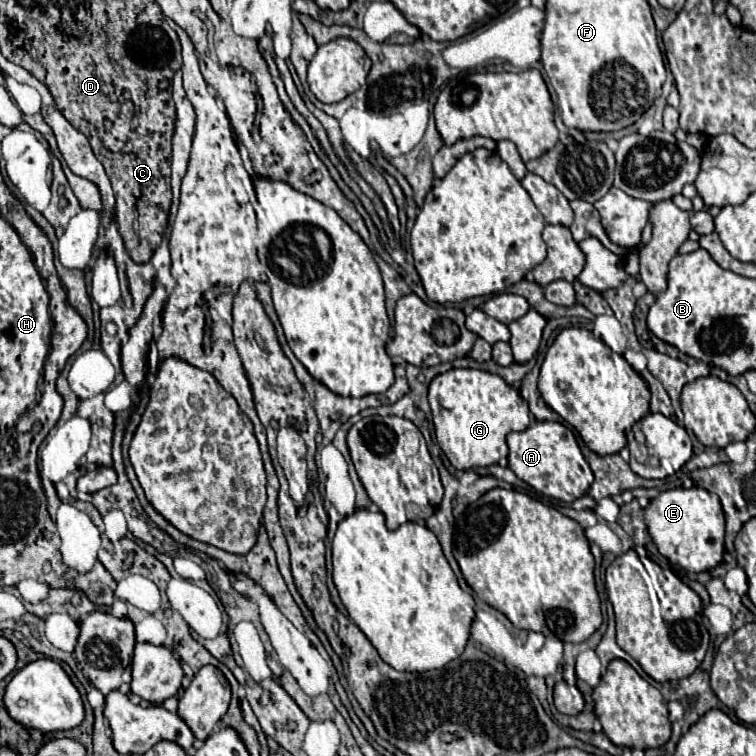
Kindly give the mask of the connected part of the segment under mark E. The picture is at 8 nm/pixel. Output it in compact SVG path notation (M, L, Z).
M675 488L661 492L645 508L645 524L659 552L687 572L711 570L723 560L725 514L719 498L703 488Z

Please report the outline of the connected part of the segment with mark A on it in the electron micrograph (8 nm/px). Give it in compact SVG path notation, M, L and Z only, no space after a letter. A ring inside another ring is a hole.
M535 422L523 432L511 432L507 436L507 446L509 468L517 478L549 498L573 502L583 496L593 482L593 472L579 450L573 430L559 422Z

